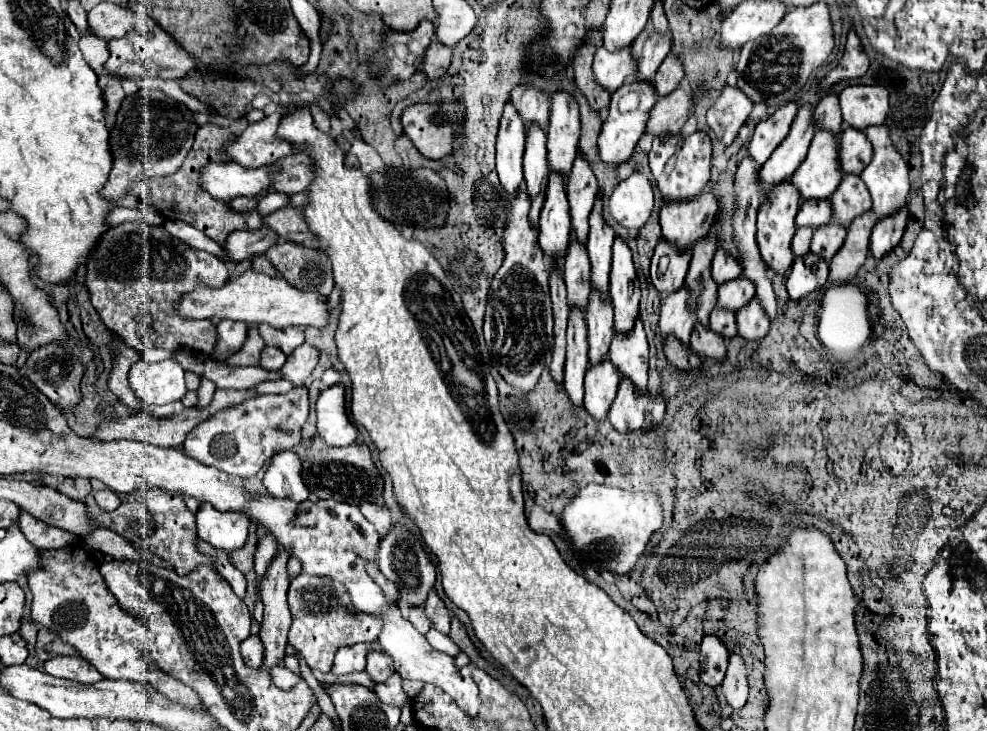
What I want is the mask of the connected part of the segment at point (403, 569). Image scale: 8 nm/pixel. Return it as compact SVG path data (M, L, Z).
M403 524L391 526L389 534L379 540L377 564L379 564L379 570L399 586L401 602L419 606L427 600L427 594L435 584L435 564L431 562L429 554L423 550L423 542L417 534L407 530Z

